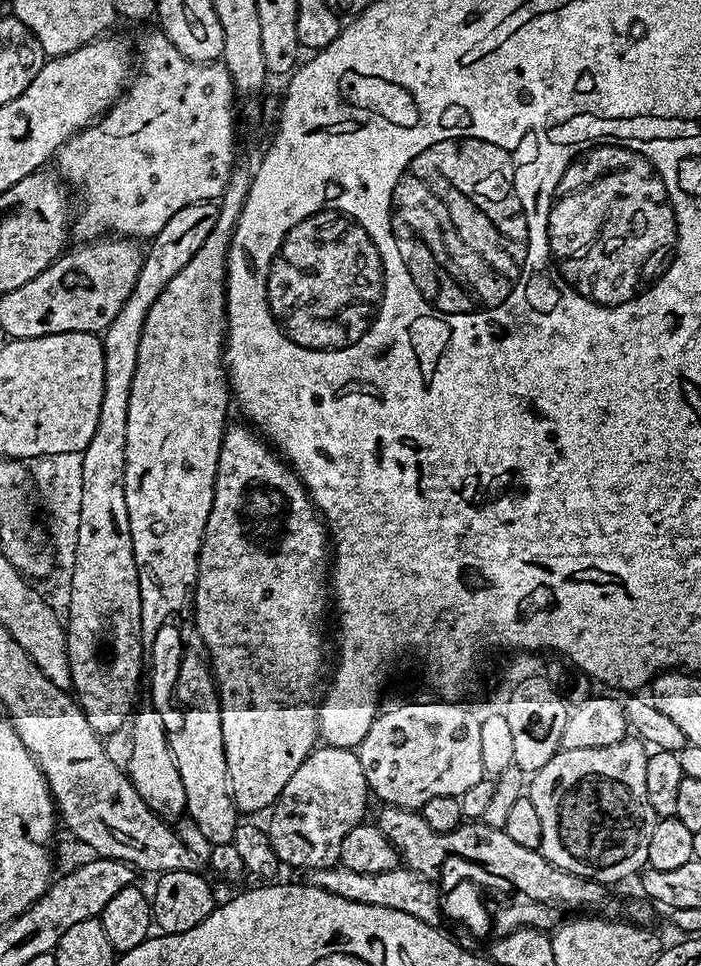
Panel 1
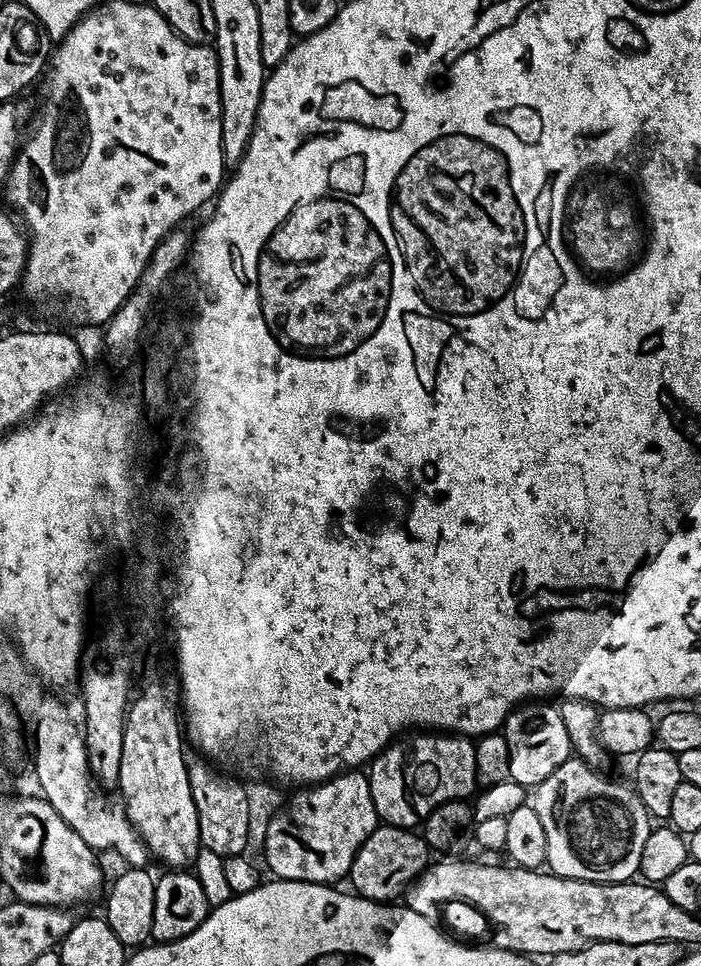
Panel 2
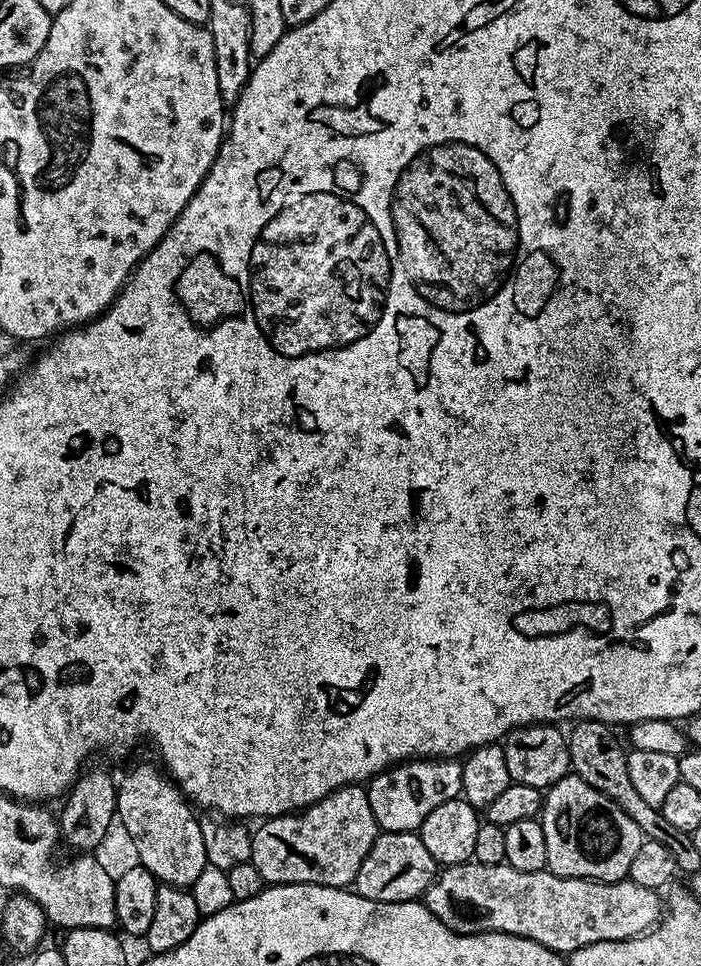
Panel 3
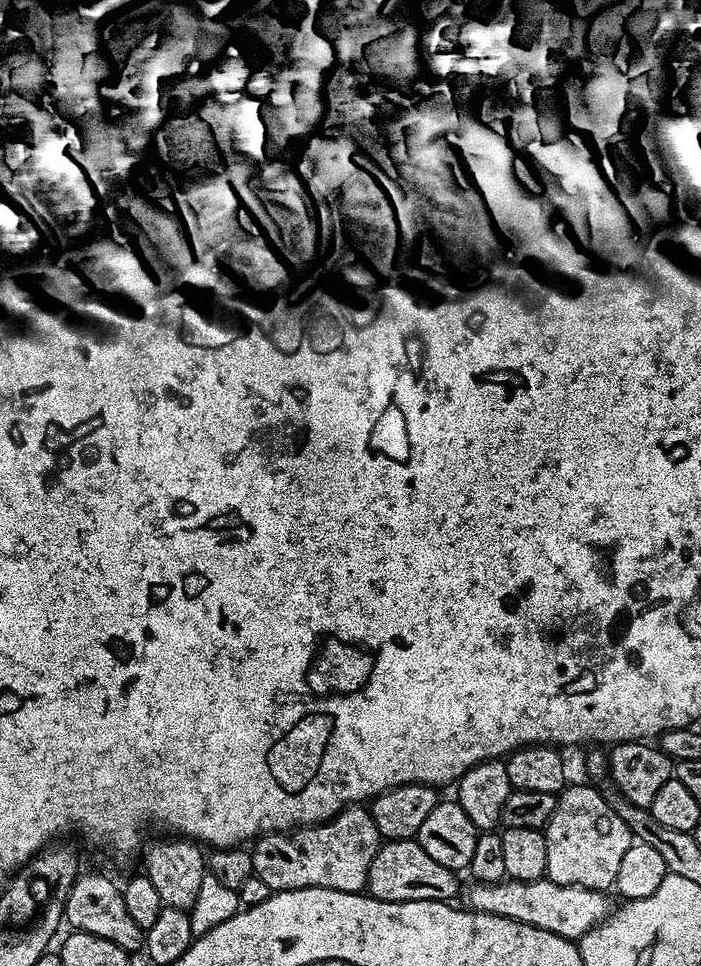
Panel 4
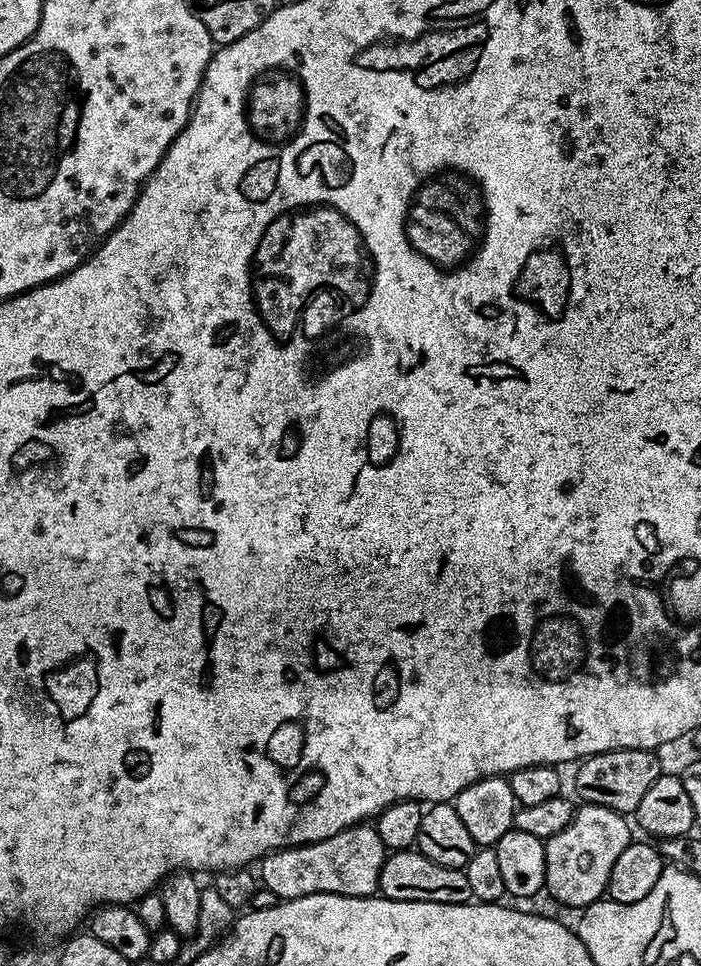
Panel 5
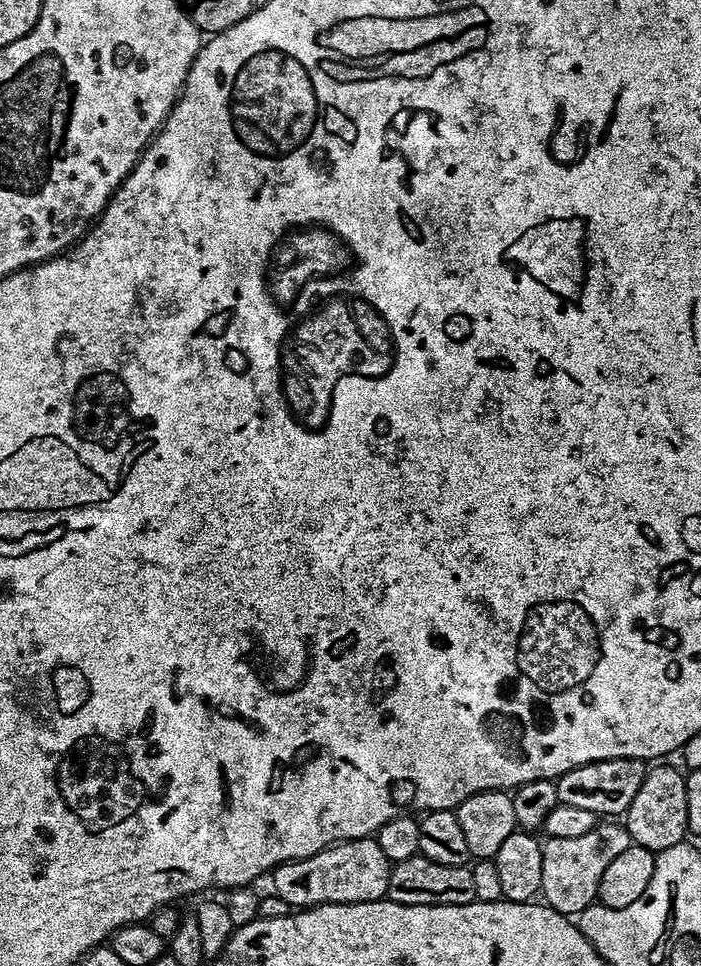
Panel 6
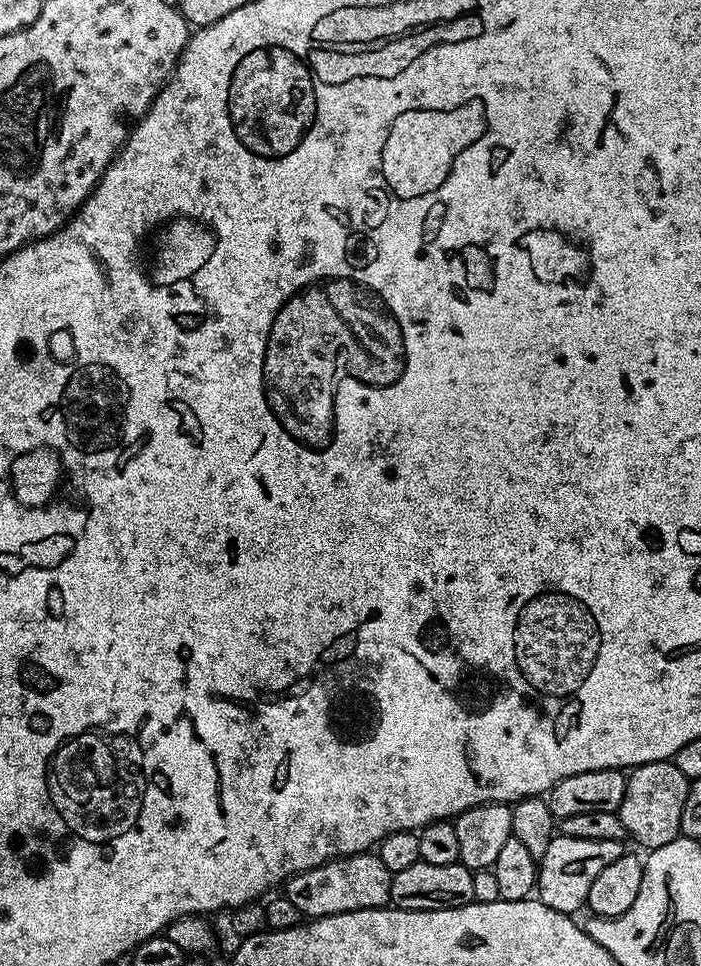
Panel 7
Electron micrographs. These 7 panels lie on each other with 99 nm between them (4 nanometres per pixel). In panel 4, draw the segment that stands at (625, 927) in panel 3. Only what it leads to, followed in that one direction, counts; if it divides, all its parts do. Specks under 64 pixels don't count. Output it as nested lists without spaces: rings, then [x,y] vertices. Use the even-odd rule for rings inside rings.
[[[505,878],[497,884],[476,882],[471,886],[473,888],[469,890],[466,901],[471,911],[498,914],[502,918],[510,918],[514,922],[522,922],[538,930],[550,930],[550,934],[558,934],[573,942],[579,941],[580,937],[610,915],[607,900],[609,897],[605,893],[578,886],[562,886],[547,878],[538,880]]]

